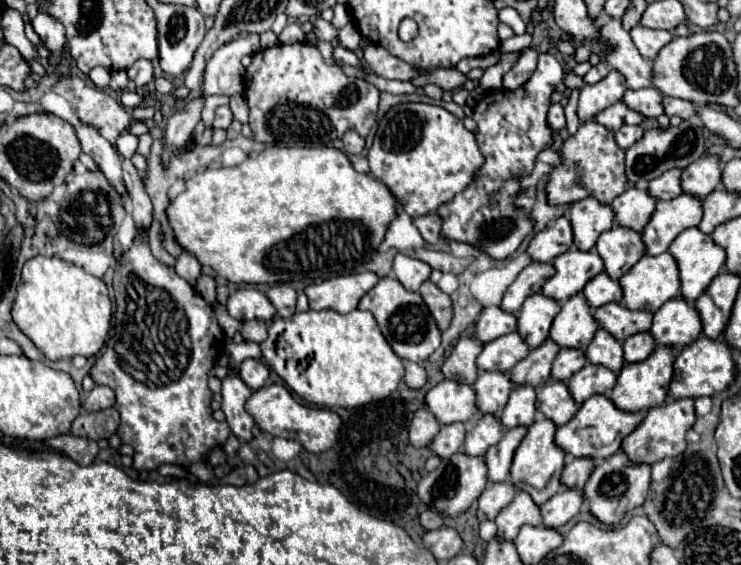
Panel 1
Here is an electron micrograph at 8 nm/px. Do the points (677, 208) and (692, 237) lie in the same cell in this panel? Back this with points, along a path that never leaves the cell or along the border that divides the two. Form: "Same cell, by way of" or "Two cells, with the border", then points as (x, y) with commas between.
Two cells, with the border (668, 251), (671, 242), (683, 230), (698, 227)

